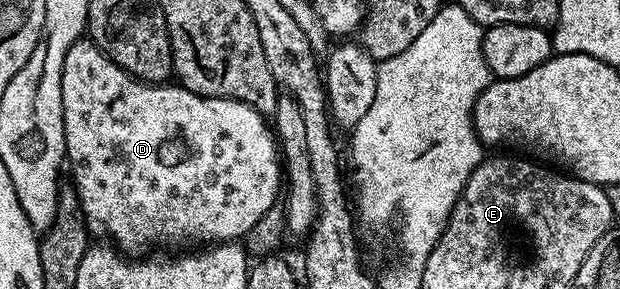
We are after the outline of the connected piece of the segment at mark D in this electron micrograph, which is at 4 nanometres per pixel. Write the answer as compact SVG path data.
M76 39L65 55L61 75L61 103L63 104L63 130L65 131L66 164L71 165L73 188L79 196L79 210L87 224L88 234L108 233L114 248L127 255L139 255L150 245L183 245L186 241L199 243L235 243L247 233L270 209L276 208L275 196L281 193L281 150L268 118L249 107L244 101L228 97L202 97L178 83L148 83L129 75L109 55L105 55L90 39Z

